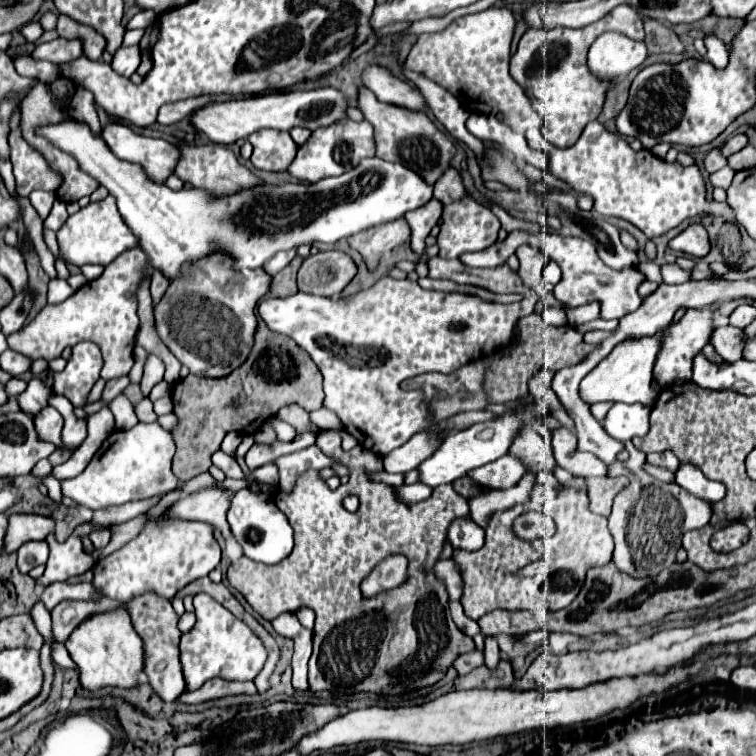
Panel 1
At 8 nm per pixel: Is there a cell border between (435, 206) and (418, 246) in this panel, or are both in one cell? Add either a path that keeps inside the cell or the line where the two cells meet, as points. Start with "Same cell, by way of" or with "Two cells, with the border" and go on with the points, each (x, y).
Same cell, by way of (420, 223)

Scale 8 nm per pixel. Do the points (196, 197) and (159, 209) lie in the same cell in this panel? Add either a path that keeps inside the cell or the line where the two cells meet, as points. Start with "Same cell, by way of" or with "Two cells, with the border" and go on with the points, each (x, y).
Same cell, by way of (175, 199)

